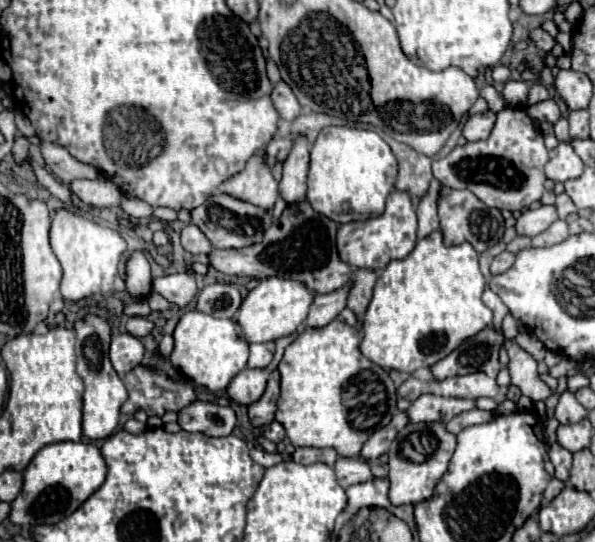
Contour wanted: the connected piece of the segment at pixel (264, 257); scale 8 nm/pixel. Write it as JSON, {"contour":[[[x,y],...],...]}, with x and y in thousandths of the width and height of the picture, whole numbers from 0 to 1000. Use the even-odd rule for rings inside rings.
{"contour":[[[511,369],[501,376],[481,380],[471,406],[457,410],[454,424],[447,428],[447,439],[437,450],[403,458],[403,461],[356,461],[350,469],[353,491],[360,491],[376,506],[417,509],[434,517],[444,517],[454,509],[501,517],[528,542],[551,542],[578,528],[592,509],[592,494],[578,487],[568,472],[565,424],[568,424],[565,410],[528,391],[521,376]]]}

